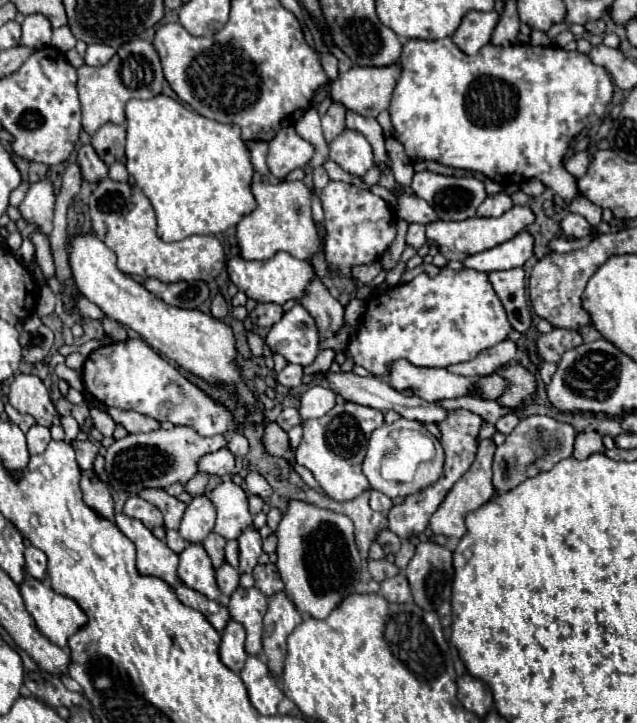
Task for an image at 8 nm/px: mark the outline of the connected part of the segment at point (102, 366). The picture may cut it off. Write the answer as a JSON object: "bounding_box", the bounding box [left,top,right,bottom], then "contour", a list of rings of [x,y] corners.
{"bounding_box":[82,338,238,436],"contour":[[[140,338],[112,342],[94,350],[86,358],[82,372],[86,390],[106,406],[134,410],[158,422],[192,426],[202,436],[238,430],[232,414],[224,406],[216,404],[210,396],[206,396],[194,384],[190,384],[166,358],[162,358]]]}

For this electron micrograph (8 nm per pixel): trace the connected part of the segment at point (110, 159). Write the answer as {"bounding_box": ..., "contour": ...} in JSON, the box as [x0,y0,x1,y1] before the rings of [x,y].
{"bounding_box":[92,124,126,166],"contour":[[[104,124],[92,136],[92,148],[108,166],[124,158],[124,144],[126,144],[126,130],[124,126],[118,124]]]}

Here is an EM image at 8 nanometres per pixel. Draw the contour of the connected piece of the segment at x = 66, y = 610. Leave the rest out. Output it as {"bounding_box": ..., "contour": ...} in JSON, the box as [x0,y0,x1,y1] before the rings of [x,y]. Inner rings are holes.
{"bounding_box":[20,576,86,648],"contour":[[[26,576],[26,580],[20,584],[20,594],[22,594],[24,604],[26,604],[26,610],[34,618],[38,630],[52,644],[56,644],[60,648],[64,648],[68,644],[68,638],[72,634],[76,634],[82,626],[86,626],[86,614],[82,612],[82,608],[72,598],[66,598],[66,596],[56,594],[46,582],[40,582],[40,580],[32,578],[32,576]]]}

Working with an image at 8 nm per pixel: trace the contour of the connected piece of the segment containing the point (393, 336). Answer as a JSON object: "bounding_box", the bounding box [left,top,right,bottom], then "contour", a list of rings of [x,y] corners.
{"bounding_box":[344,268,512,378],"contour":[[[442,268],[438,276],[418,274],[412,282],[388,288],[366,302],[364,318],[344,354],[378,378],[390,374],[392,362],[406,358],[414,366],[446,368],[474,360],[482,350],[506,340],[512,326],[486,274]]]}

